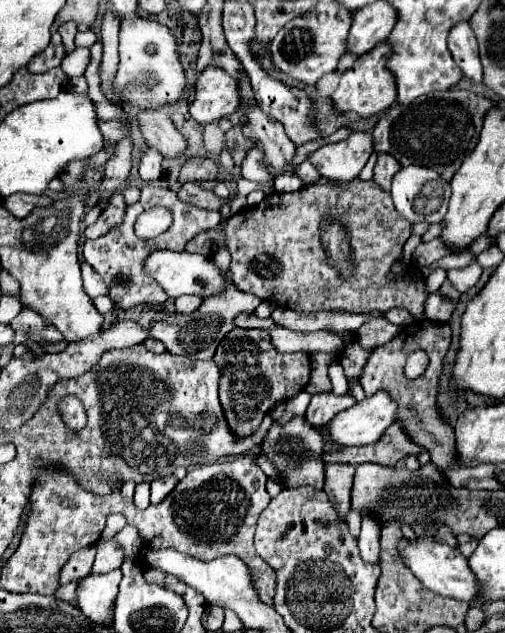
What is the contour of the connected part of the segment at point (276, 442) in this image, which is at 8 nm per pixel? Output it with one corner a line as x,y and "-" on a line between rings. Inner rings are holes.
295,417
293,421
289,421
287,425
279,427
273,425
263,441
263,457
271,459
271,463
279,469
279,473
285,479
285,487
301,487
301,485
311,485
313,489
321,489
323,487
323,479
325,479
325,471
323,471
323,463
321,463
321,453
323,453
323,435
311,427
309,423
305,423
303,417

